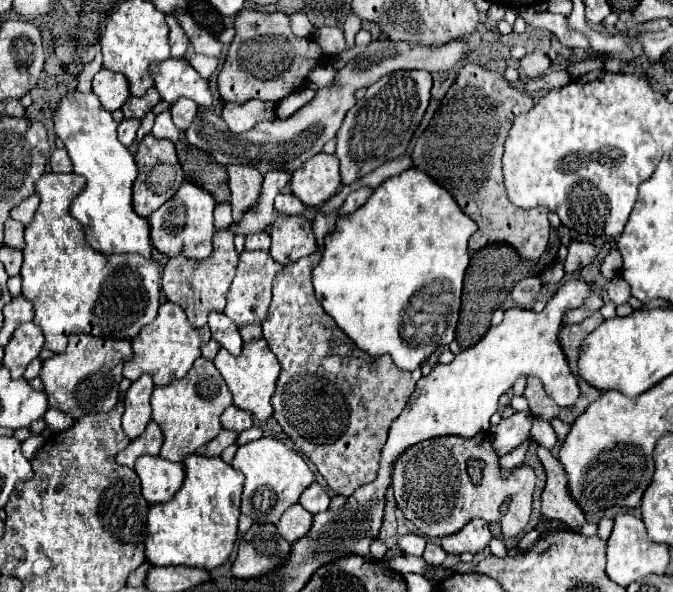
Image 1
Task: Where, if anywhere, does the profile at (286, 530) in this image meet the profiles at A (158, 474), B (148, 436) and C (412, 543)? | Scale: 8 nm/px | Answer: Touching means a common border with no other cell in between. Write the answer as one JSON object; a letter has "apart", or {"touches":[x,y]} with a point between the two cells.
{"A":"apart","B":"apart","C":"apart"}

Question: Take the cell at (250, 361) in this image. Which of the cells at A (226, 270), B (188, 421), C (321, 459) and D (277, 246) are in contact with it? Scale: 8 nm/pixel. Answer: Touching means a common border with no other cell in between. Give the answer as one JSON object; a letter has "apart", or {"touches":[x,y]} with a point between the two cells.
{"A":"apart","B":{"touches":[224,380]},"C":{"touches":[279,373]},"D":"apart"}

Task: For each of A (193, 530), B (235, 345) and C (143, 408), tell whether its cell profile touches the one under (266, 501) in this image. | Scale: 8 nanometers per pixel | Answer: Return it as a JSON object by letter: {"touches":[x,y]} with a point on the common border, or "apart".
{"A":{"touches":[242,484]},"B":"apart","C":"apart"}

